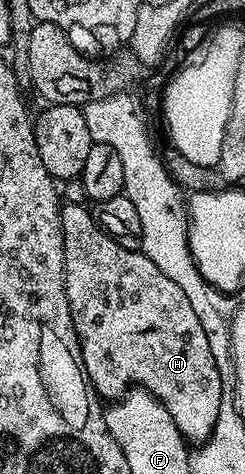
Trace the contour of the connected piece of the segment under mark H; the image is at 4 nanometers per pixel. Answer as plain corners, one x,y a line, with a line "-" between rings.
63,203
59,216
63,234
65,293
88,384
103,401
123,398
132,385
148,391
161,401
161,405
165,405
165,409
169,409
169,417
173,417
188,444
202,445
216,434
221,401
225,396
225,375
217,351
211,347
209,337
184,291
174,281
169,281
169,277
165,277
165,273
161,273
161,269
157,269
142,250
134,251
125,249
125,245
117,245
109,233
101,230
94,214
87,209
82,203

